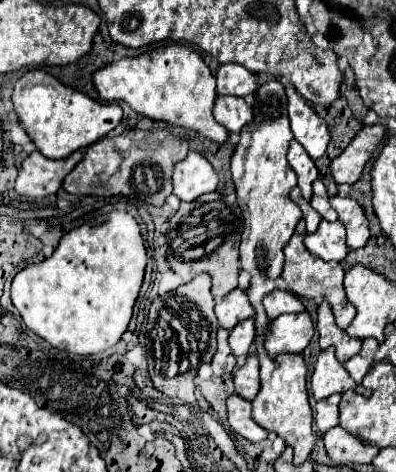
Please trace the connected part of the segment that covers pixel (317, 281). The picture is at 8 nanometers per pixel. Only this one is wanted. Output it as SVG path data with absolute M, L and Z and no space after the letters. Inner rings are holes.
M304 221L298 223L290 243L284 247L284 271L282 271L282 279L284 283L288 285L288 289L292 293L296 293L298 297L304 297L304 299L326 299L330 301L332 305L332 311L334 311L334 317L336 317L336 325L340 329L346 329L354 315L356 315L356 307L348 303L346 299L346 293L344 293L344 287L342 287L342 279L344 279L344 271L340 267L340 263L326 263L326 261L320 261L320 257L312 257L312 253L308 253L308 249L304 247L304 237L306 237L306 227L304 227Z

